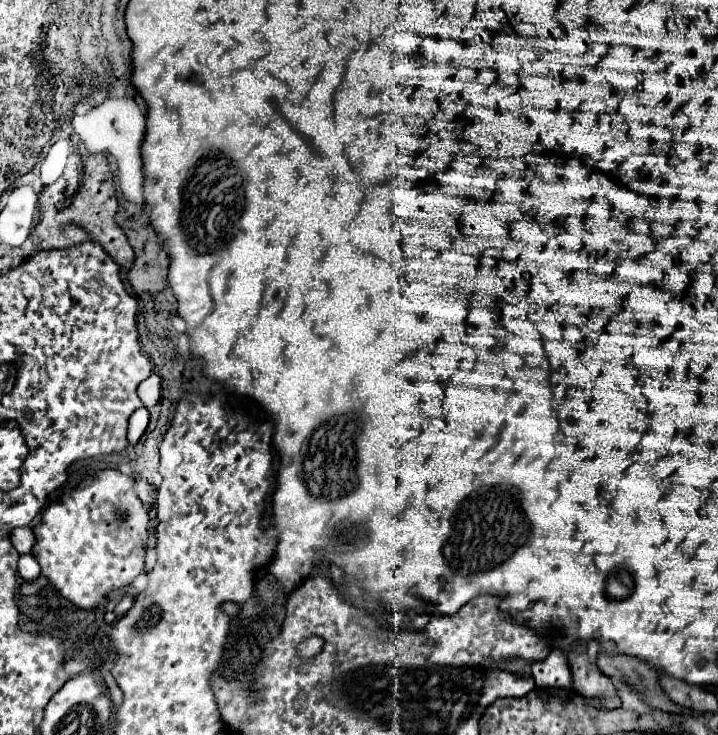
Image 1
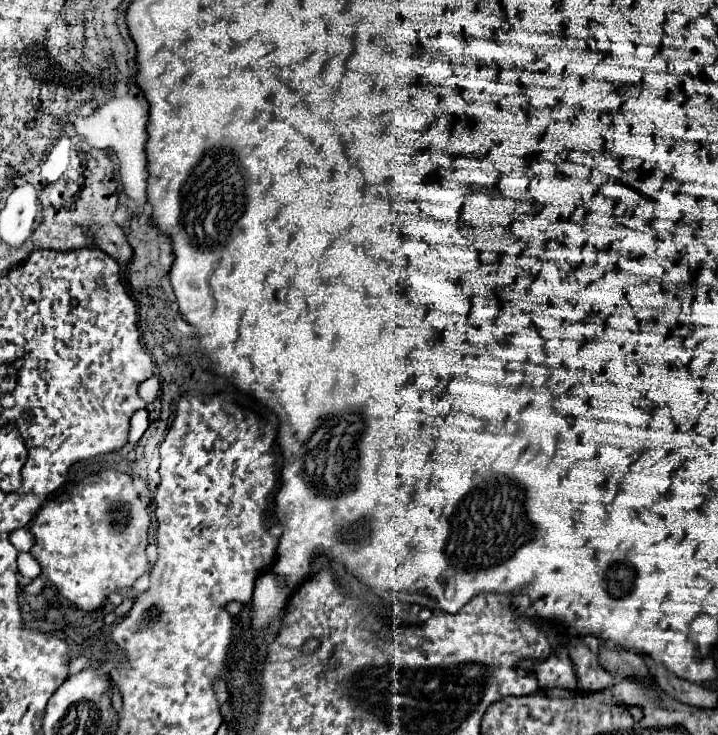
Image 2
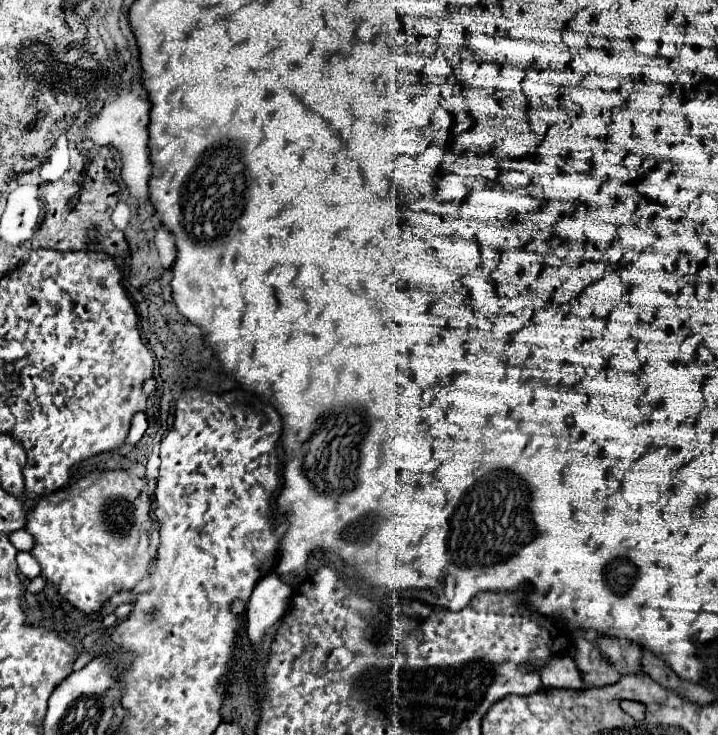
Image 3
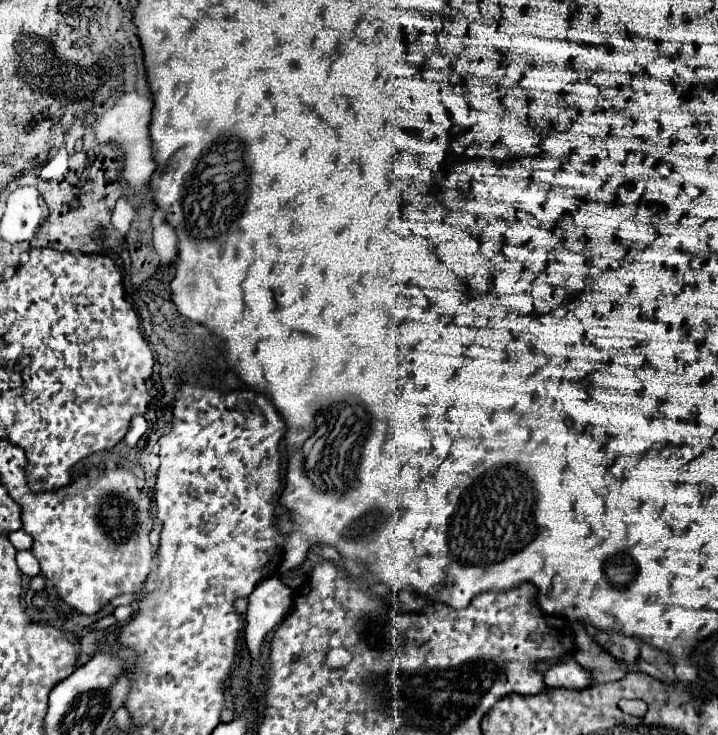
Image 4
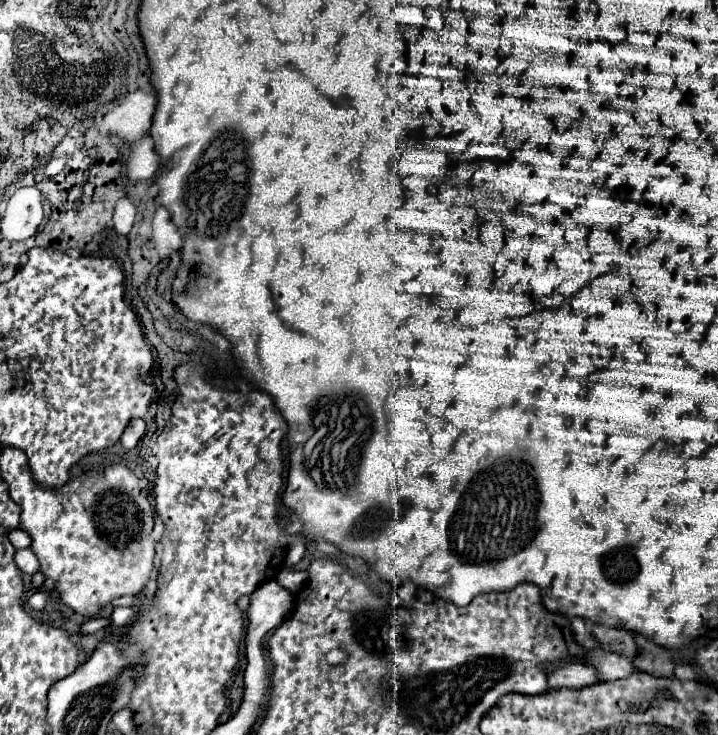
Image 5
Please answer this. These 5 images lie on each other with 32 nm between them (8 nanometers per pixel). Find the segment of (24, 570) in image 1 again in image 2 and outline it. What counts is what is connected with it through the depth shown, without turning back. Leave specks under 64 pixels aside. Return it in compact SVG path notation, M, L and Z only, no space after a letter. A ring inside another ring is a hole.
M20 554L18 556L18 572L26 578L26 580L34 580L40 576L40 564L32 558L32 554Z

